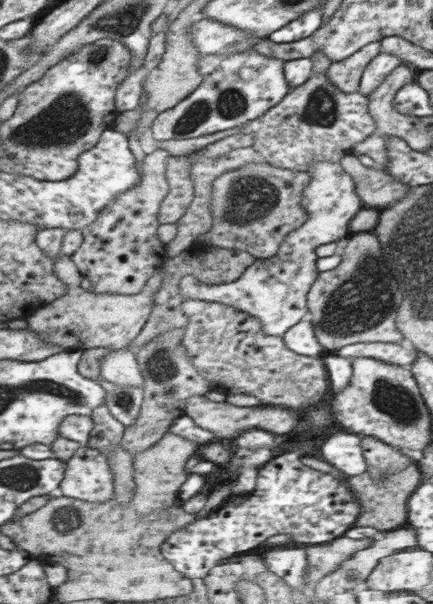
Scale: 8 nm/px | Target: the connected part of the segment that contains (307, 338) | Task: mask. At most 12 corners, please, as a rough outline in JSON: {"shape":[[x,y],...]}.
{"shape":[[306,314],[282,340],[298,356],[322,358],[312,316]]}

